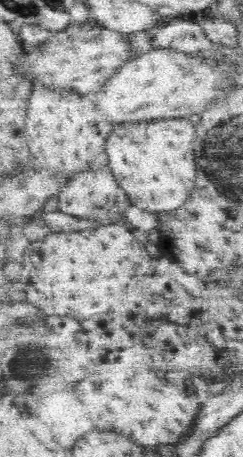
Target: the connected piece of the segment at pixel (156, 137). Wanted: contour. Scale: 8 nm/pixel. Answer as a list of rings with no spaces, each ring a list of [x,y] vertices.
[[[156,117],[138,120],[138,122],[126,122],[126,124],[112,120],[108,138],[102,144],[101,156],[106,156],[106,158],[100,158],[98,163],[116,183],[117,188],[122,188],[128,194],[128,200],[132,206],[154,213],[175,211],[178,206],[182,206],[188,200],[190,192],[196,186],[197,174],[196,166],[194,166],[194,152],[192,152],[195,136],[194,128],[192,128],[194,123],[192,119],[174,117]]]

